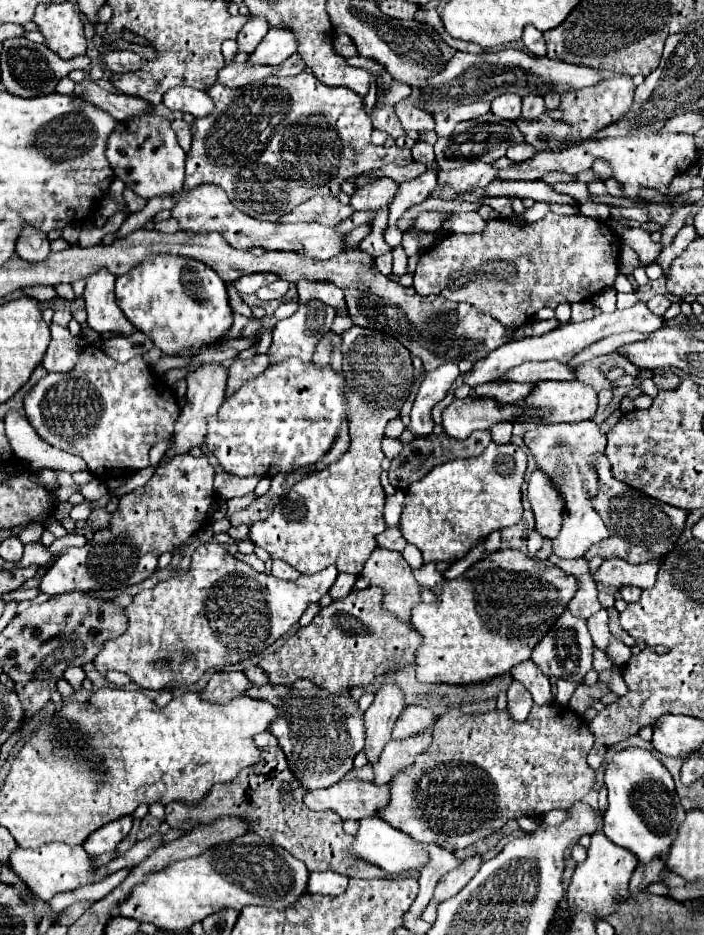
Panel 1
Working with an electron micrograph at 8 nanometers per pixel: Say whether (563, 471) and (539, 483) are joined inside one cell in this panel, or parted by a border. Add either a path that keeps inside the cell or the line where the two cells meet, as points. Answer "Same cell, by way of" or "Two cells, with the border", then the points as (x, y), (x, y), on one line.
Two cells, with the border (537, 467), (540, 467), (541, 471), (544, 471), (553, 480), (557, 489), (562, 493), (565, 500), (562, 516)

